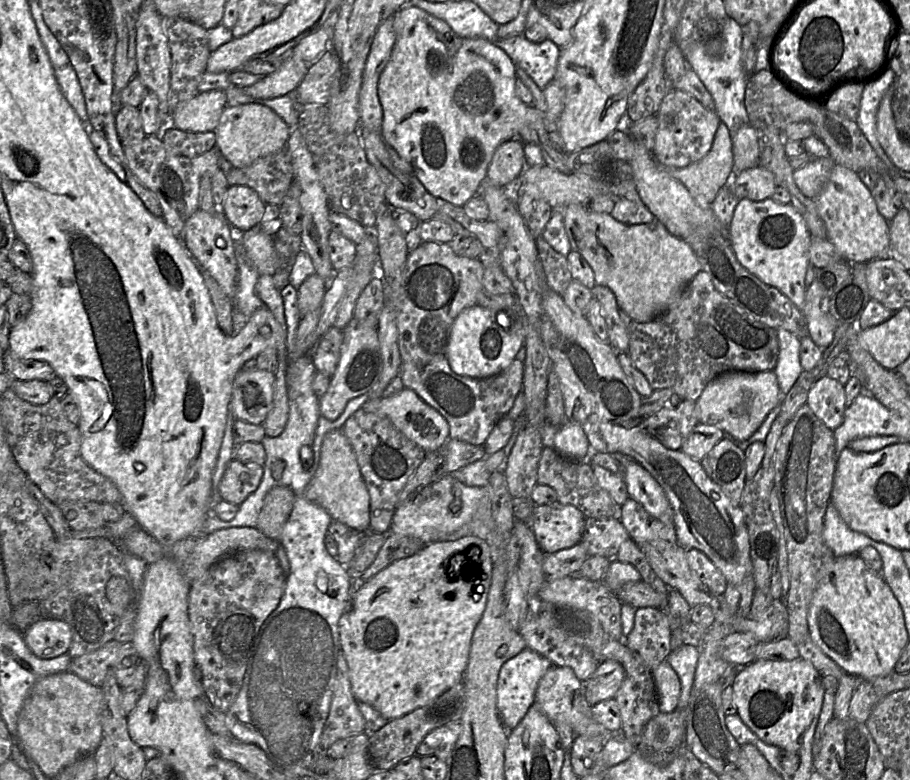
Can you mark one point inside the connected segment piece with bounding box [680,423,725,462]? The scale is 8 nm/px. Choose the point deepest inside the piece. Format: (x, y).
(703, 437)

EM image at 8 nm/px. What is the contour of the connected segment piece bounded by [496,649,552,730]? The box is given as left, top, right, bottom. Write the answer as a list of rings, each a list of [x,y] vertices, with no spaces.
[[[530,649],[523,650],[503,664],[498,676],[496,706],[500,720],[507,730],[513,729],[535,702],[539,681],[551,666],[548,659]]]

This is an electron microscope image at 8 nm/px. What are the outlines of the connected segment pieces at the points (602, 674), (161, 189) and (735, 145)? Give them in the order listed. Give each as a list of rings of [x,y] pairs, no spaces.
[[[614,660],[599,664],[596,671],[585,682],[585,699],[593,707],[599,702],[614,699],[625,678],[623,666]]]
[[[146,136],[135,144],[123,144],[125,160],[132,173],[157,197],[163,219],[174,236],[183,241],[187,220],[199,209],[199,188],[202,177],[212,176],[221,169],[223,155],[214,146],[210,151],[189,158],[167,151],[160,136]]]
[[[748,123],[739,128],[731,140],[734,173],[760,165],[758,135],[755,128]]]

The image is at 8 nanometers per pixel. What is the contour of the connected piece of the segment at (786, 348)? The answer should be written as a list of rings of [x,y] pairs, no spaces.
[[[776,328],[779,356],[775,369],[779,388],[787,394],[794,386],[803,368],[800,362],[800,338],[784,328]]]

